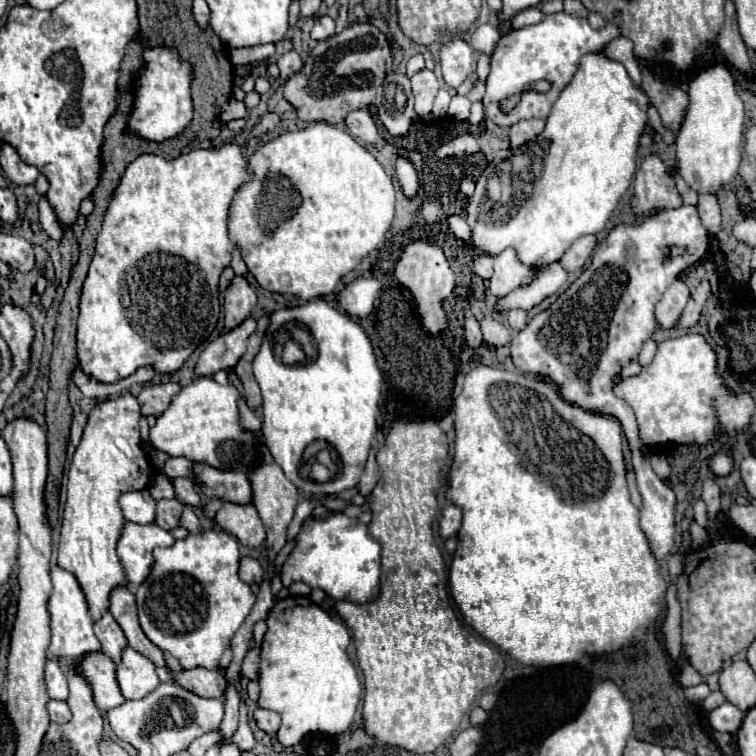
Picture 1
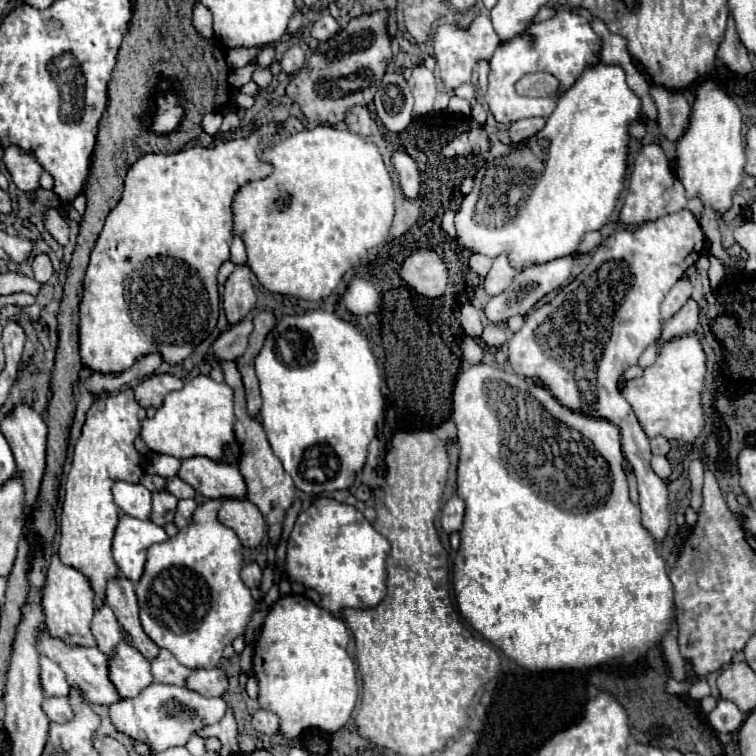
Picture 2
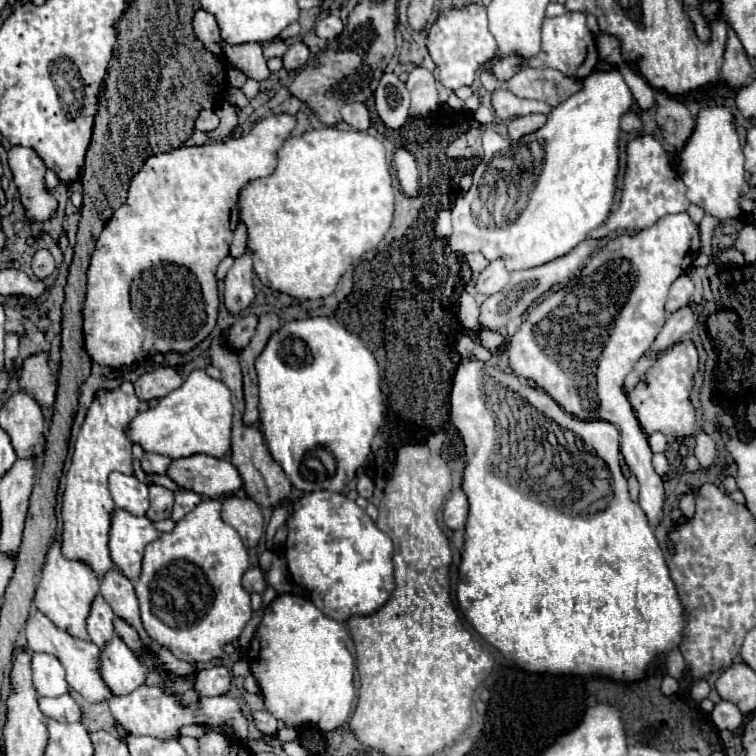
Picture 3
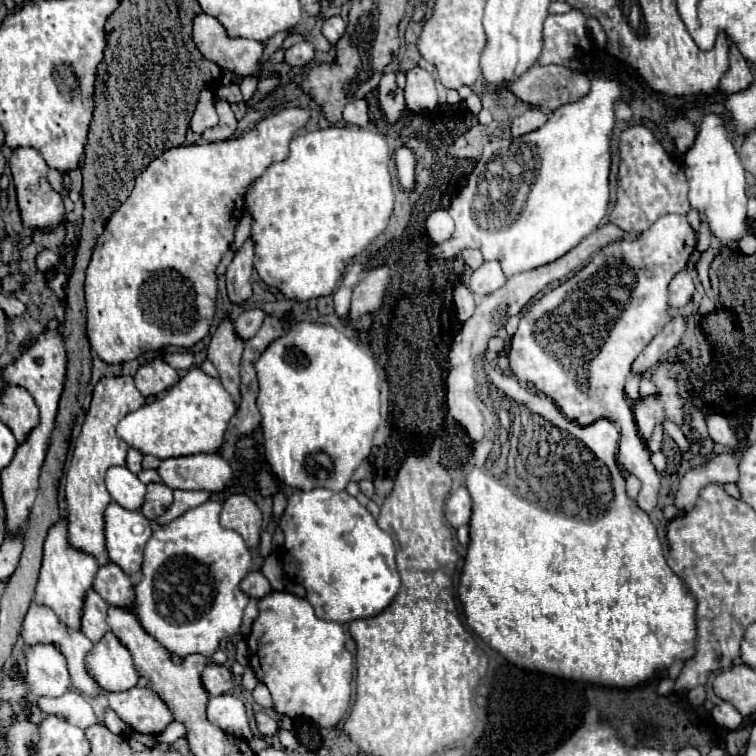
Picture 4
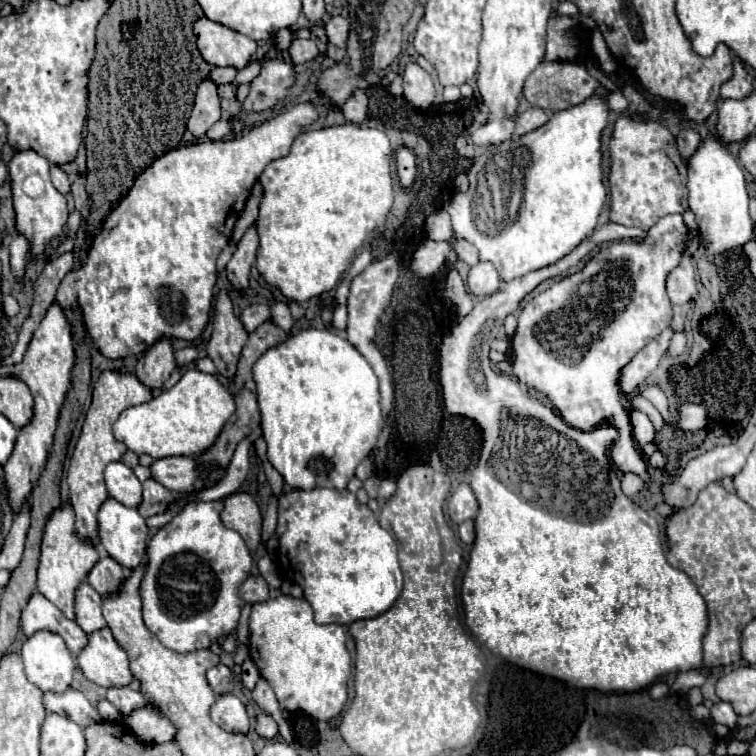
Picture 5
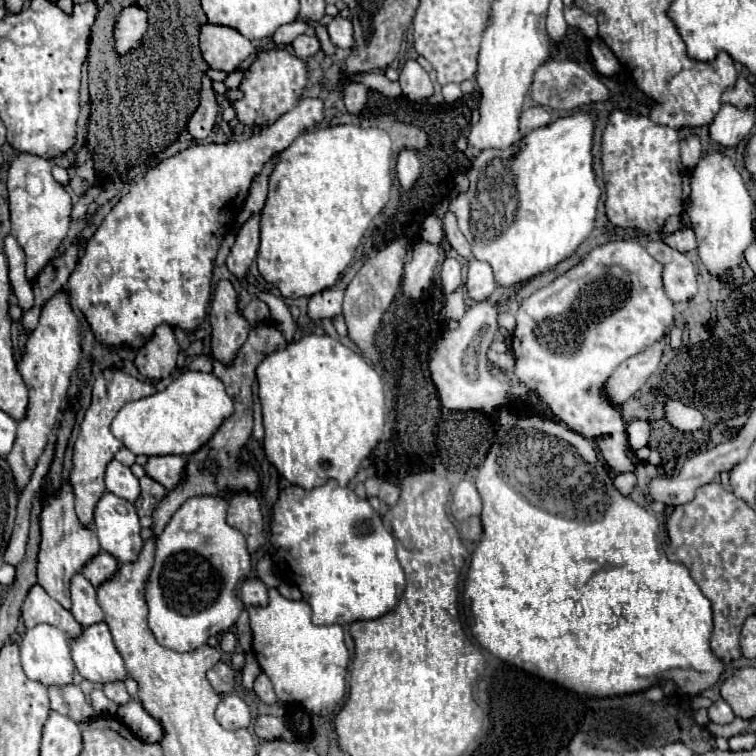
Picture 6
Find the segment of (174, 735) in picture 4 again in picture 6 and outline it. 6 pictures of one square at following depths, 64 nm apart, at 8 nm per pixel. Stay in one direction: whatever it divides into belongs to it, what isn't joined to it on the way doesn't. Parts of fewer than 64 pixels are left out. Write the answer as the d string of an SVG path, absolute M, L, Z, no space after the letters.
M130 700L120 704L116 710L116 718L124 722L140 740L144 742L160 742L164 730L158 720L154 720L138 700Z

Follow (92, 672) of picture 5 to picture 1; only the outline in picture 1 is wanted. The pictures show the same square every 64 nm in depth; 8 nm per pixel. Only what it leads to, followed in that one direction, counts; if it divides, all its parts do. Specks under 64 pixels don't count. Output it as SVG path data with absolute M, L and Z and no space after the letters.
M126 646L122 650L122 660L116 664L116 680L126 700L144 698L152 688L160 684L156 676L156 666L140 652Z

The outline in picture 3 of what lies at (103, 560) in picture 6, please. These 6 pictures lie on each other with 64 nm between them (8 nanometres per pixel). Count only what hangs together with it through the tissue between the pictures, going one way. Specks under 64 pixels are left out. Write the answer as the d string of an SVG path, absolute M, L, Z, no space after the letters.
M112 568L112 570L108 570L102 576L100 594L110 604L114 614L124 618L124 620L128 620L128 624L132 624L140 632L142 642L146 646L150 646L152 640L150 640L150 636L142 628L140 614L138 614L138 600L136 600L136 594L134 594L134 586L132 586L132 582L118 568Z

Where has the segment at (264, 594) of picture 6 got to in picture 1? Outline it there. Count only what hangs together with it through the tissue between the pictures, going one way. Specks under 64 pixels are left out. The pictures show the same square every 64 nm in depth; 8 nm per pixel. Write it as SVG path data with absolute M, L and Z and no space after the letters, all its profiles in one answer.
M254 558L240 560L240 580L244 580L246 584L252 584L252 582L260 582L262 576L264 576L264 572L262 572L262 566L258 564L258 560L254 560Z

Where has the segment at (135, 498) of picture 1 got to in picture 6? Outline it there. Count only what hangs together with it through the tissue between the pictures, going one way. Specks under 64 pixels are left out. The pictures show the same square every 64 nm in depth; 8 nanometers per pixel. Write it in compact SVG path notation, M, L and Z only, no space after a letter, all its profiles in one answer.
M112 460L106 468L106 490L120 498L126 498L128 502L134 502L140 496L138 478L130 472L128 466L120 464L118 460Z

